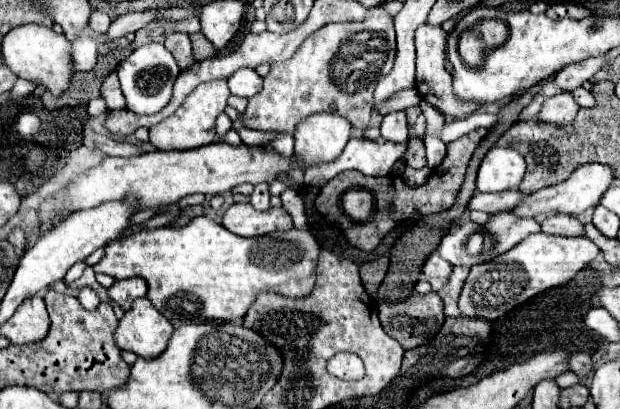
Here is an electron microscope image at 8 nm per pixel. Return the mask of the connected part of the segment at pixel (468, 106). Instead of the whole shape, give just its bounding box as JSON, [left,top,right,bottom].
[416,24,482,118]

